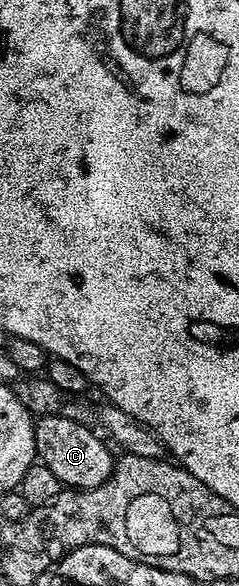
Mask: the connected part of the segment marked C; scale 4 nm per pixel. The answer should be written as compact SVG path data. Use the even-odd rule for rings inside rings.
M40 416L35 420L35 455L45 466L49 466L49 470L53 470L53 474L57 474L60 485L68 489L78 490L101 486L101 482L105 482L111 471L115 469L116 457L111 456L110 450L107 449L108 441L98 431L95 431L96 433L91 431L95 430L86 424L78 424L60 416Z

